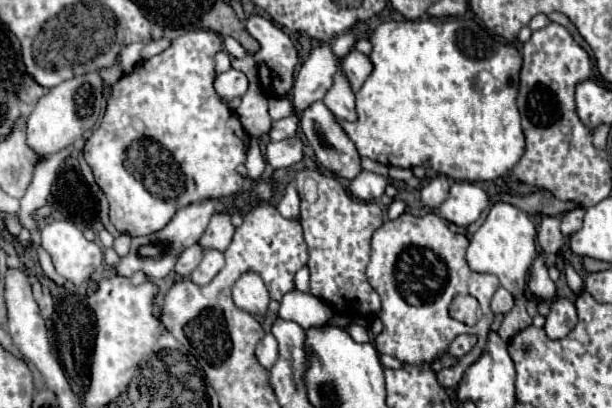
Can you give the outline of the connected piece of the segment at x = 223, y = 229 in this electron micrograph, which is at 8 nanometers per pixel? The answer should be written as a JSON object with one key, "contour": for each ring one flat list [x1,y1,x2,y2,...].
{"contour":[[216,214,204,236,198,240,198,244,204,248,204,250,220,250,224,252,228,248,228,244,232,242,232,236,234,236,234,226,230,224,230,216,228,214]]}

